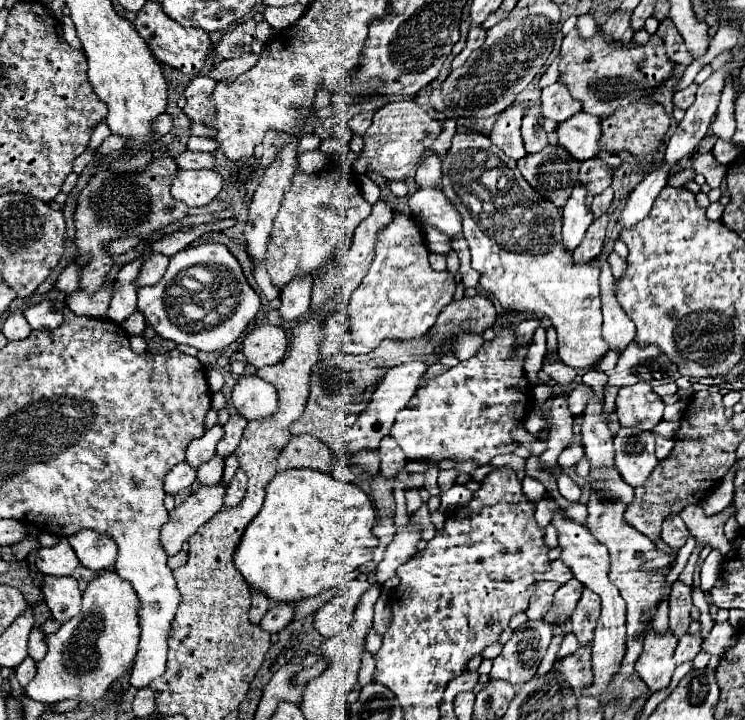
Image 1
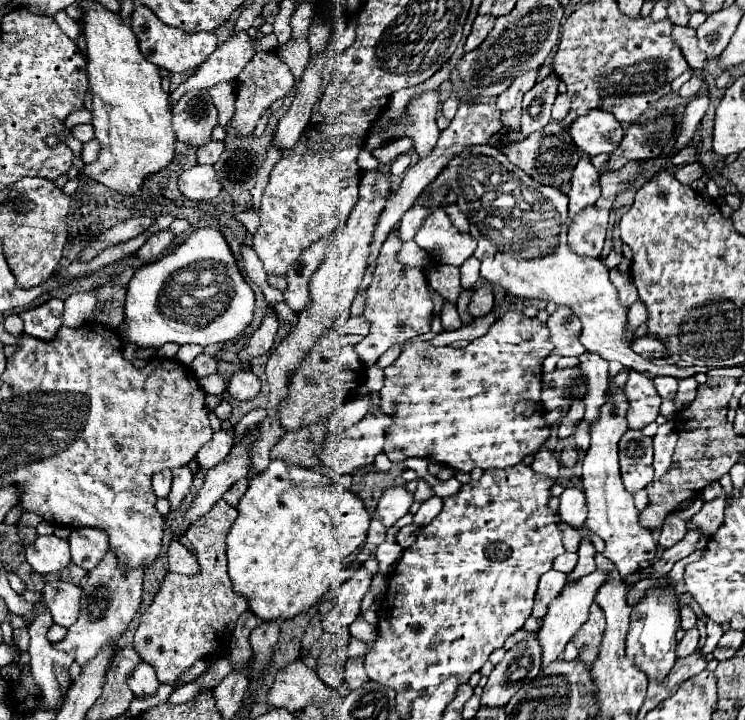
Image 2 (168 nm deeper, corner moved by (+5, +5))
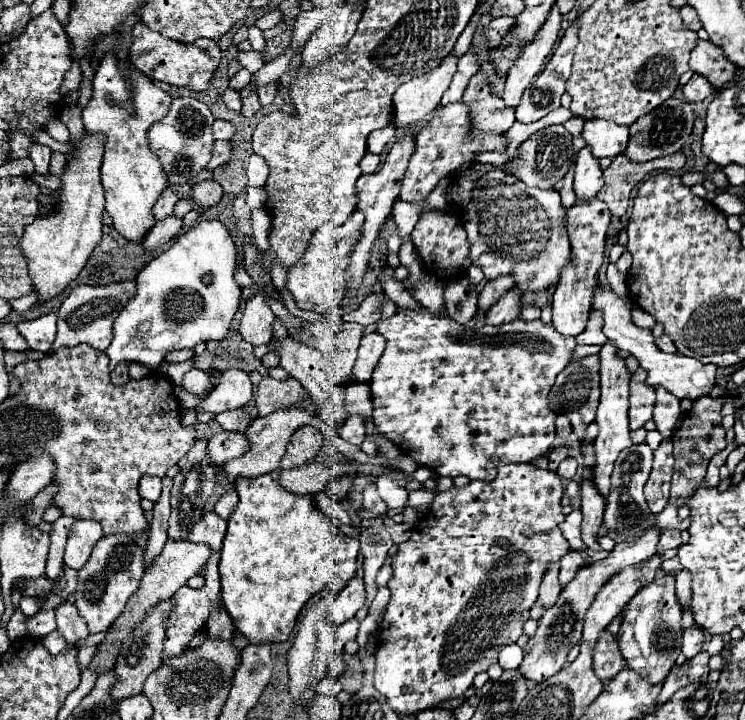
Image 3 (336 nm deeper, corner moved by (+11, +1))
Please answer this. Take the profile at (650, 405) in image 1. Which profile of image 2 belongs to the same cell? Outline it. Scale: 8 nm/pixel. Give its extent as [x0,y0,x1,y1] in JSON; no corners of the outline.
[626,370,662,430]

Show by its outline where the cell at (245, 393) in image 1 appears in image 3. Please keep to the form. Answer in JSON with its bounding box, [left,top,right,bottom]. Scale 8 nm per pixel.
[196,370,252,414]

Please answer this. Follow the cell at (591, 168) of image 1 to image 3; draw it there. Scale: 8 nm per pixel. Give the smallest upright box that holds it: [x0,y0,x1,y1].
[624,98,694,162]

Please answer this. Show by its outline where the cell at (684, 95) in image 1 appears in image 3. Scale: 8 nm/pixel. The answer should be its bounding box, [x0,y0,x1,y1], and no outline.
[682,74,716,102]

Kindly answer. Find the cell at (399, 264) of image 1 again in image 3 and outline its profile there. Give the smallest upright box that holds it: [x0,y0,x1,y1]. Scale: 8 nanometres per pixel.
[352,332,386,382]

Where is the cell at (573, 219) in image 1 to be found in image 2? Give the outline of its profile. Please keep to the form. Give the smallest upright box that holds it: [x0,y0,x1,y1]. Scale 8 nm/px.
[568,154,600,216]

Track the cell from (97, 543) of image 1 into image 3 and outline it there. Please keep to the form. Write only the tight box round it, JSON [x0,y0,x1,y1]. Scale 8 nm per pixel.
[64,520,102,570]

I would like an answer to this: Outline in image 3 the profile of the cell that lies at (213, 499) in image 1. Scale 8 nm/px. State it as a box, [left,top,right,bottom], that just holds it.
[220,408,326,484]

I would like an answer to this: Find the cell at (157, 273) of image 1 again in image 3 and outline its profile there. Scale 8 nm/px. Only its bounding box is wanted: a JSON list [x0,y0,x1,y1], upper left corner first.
[140,216,182,250]

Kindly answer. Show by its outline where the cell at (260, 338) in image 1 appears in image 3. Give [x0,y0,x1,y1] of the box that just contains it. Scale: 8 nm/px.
[240,294,274,346]

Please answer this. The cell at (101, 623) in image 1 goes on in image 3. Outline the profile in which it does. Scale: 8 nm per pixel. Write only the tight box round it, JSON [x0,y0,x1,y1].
[76,534,144,634]

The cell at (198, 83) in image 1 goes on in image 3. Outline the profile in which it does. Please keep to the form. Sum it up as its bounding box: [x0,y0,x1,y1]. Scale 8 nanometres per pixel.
[148,96,212,184]

